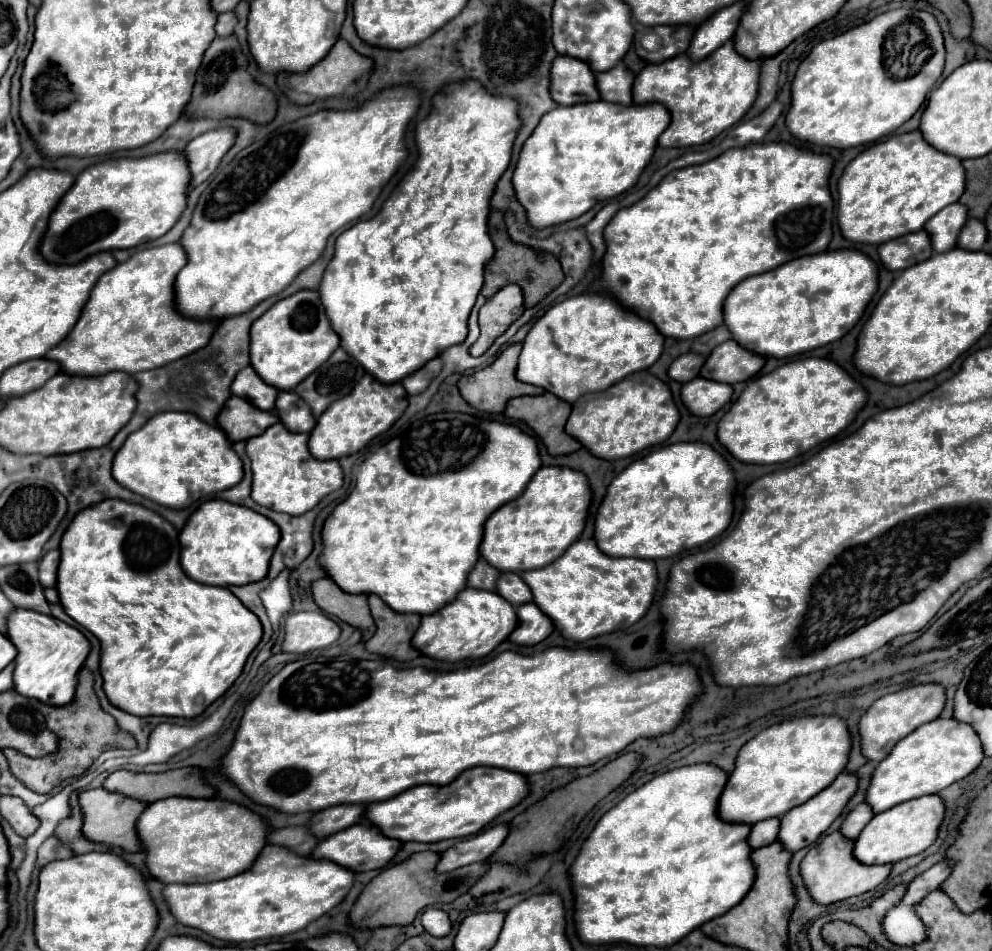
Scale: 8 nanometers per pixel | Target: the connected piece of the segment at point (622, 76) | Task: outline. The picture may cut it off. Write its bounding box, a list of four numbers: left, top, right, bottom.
[595,64,633,106]

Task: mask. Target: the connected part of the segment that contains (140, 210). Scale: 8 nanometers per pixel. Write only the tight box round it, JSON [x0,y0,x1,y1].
[41,152,191,264]

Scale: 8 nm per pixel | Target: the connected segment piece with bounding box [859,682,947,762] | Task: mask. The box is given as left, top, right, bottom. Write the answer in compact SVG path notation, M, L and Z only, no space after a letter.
M937 682L909 686L905 690L899 690L899 692L879 698L877 702L873 702L873 706L863 714L863 718L859 722L863 754L873 762L885 760L885 756L893 750L893 746L901 738L905 738L907 734L917 730L921 724L927 724L927 722L939 718L945 708L945 702L947 702L945 688Z

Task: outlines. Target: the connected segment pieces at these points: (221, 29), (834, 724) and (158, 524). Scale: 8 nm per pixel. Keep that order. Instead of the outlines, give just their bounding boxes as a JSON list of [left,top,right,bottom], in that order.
[[215,12,237,36],[719,714,853,824],[59,500,261,718]]

